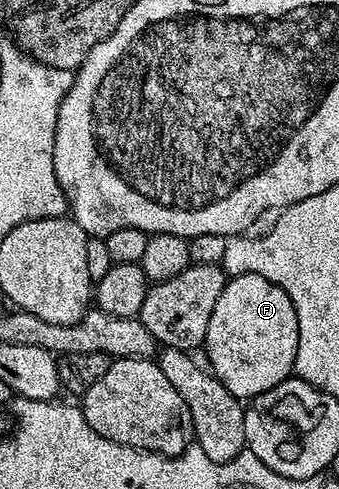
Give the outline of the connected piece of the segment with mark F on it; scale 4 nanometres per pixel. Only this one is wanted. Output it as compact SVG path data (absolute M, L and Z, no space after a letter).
M243 273L225 280L222 295L218 295L214 311L210 311L210 327L206 327L202 349L208 352L207 364L212 376L218 378L226 391L234 396L253 399L278 387L293 376L298 355L298 315L290 295L286 295L282 287L270 283L270 279L262 279L262 275Z

